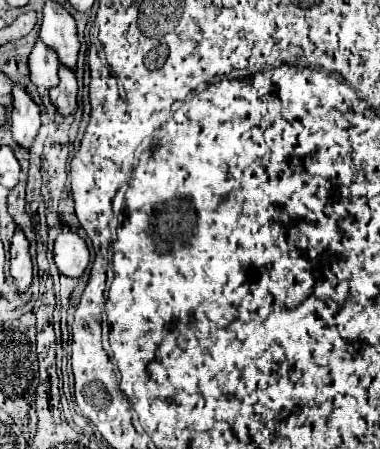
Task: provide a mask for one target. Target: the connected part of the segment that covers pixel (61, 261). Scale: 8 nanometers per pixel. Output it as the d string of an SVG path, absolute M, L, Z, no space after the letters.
M62 233L54 243L56 267L66 277L80 277L90 263L90 251L76 233Z

